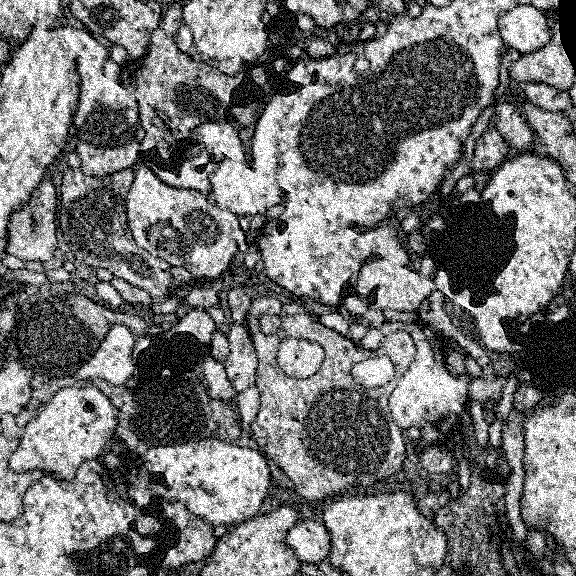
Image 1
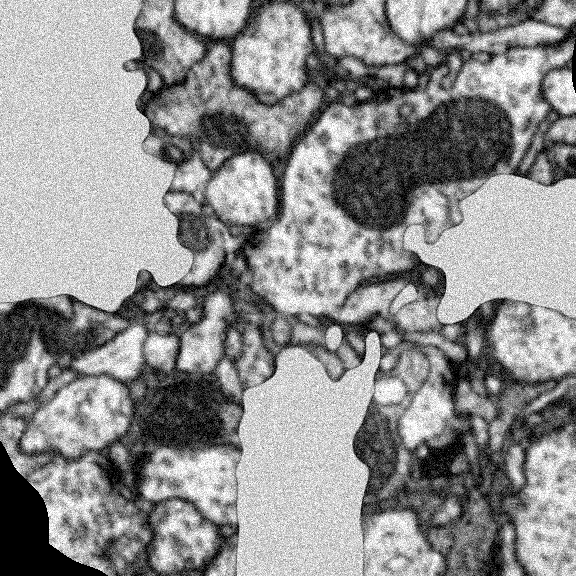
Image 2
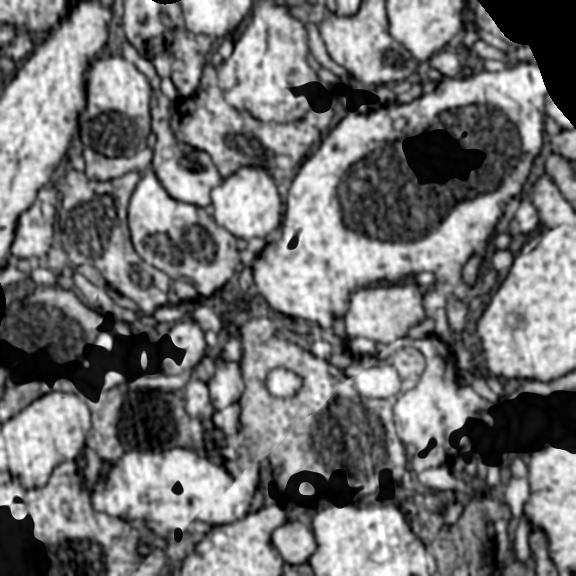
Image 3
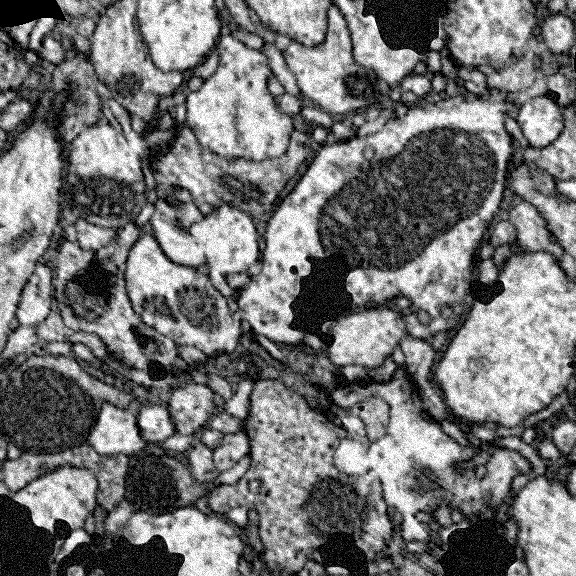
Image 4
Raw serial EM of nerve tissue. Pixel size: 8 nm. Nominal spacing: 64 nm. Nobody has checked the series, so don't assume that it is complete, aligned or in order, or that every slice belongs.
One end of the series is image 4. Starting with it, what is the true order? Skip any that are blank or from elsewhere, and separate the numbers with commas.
4, 3, 1, 2

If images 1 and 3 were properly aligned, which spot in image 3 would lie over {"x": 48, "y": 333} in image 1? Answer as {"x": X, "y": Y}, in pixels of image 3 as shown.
{"x": 36, "y": 333}

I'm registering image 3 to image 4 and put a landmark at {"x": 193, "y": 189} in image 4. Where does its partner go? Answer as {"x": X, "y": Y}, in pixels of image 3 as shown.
{"x": 217, "y": 152}

